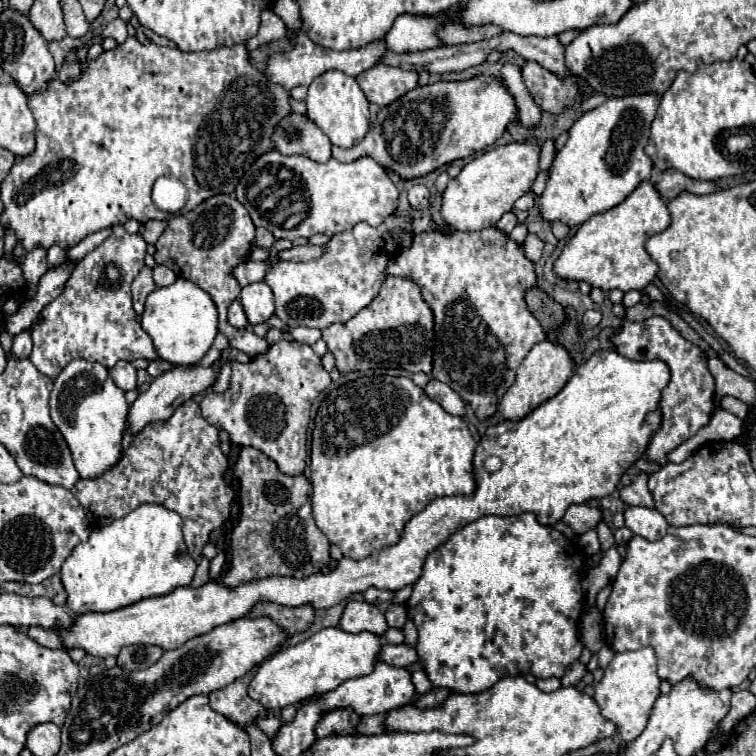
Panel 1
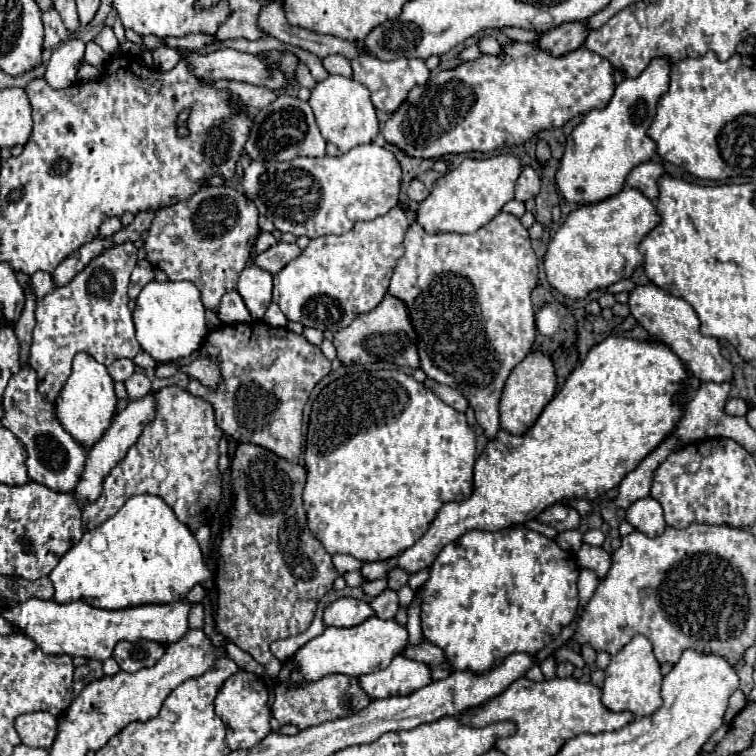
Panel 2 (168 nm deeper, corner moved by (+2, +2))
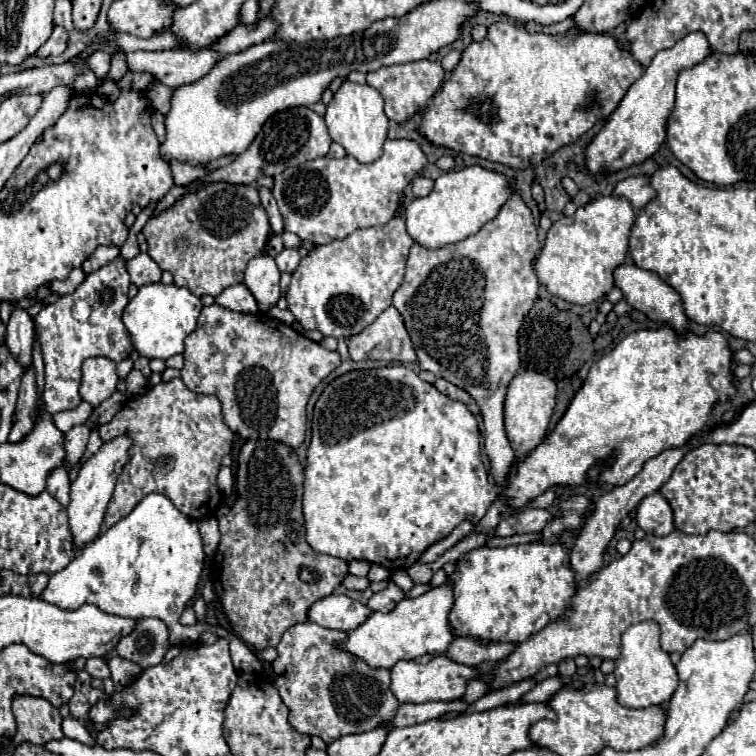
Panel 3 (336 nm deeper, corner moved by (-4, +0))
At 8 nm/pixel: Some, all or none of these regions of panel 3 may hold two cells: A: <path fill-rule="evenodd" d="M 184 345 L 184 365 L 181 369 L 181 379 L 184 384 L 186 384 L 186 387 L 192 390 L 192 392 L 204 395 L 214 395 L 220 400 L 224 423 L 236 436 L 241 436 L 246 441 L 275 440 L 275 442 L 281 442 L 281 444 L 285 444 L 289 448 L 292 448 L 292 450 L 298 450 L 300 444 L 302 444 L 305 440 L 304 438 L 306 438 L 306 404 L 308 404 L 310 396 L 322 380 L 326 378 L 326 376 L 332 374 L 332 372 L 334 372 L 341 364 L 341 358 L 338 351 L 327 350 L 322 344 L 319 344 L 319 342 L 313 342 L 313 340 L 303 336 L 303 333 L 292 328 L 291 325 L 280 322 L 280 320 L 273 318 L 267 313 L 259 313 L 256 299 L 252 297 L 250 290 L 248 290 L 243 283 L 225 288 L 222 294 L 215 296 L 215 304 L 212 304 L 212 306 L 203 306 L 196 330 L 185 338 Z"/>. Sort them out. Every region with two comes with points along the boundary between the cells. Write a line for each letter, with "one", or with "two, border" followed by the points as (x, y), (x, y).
A: two, border (215, 304), (222, 308), (230, 309), (233, 312), (258, 313)

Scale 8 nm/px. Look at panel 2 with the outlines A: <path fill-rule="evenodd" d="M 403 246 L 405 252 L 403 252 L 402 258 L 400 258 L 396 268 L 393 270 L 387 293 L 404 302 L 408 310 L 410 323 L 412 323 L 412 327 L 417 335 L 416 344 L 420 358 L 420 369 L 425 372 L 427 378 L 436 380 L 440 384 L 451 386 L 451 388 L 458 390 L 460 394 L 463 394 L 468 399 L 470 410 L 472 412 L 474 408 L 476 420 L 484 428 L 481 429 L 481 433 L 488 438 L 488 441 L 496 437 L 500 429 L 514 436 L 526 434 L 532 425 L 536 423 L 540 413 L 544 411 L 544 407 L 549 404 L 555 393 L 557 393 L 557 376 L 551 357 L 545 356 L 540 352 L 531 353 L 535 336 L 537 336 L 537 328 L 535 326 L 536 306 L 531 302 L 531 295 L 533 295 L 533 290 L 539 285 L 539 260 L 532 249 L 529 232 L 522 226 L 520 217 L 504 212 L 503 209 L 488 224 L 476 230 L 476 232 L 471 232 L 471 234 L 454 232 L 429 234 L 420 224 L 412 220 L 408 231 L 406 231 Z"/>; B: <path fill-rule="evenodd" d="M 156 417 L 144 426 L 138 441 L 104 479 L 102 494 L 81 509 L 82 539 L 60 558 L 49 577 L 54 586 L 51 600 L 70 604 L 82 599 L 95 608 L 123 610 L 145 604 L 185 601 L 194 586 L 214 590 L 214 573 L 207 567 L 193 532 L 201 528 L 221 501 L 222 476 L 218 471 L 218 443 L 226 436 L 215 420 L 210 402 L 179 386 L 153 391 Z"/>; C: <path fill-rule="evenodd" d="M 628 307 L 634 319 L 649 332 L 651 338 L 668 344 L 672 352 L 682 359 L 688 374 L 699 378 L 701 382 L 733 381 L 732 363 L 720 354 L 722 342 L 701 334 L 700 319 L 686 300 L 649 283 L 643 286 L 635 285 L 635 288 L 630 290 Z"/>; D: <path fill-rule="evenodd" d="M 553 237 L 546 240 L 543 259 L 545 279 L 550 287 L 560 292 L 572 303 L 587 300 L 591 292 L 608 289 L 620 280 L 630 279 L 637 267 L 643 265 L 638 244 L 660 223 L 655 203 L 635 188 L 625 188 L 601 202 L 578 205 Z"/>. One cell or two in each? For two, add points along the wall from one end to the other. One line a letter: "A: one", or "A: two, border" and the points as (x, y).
A: two, border (530, 353), (511, 370), (501, 389), (498, 402), (498, 419), (501, 428)
B: two, border (192, 532), (157, 495), (140, 493), (132, 495), (100, 525), (83, 533)
C: one
D: one

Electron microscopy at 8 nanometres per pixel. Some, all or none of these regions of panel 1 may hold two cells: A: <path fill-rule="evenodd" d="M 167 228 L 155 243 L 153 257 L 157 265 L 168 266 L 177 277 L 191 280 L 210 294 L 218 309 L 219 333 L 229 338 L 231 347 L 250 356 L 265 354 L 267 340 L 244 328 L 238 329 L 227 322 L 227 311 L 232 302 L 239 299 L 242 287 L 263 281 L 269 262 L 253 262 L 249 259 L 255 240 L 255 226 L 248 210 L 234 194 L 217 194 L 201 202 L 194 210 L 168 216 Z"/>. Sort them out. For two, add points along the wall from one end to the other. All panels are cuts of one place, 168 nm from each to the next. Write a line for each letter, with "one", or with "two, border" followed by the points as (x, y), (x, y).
A: two, border (248, 259), (246, 258), (241, 261), (230, 272), (230, 275), (241, 287)

